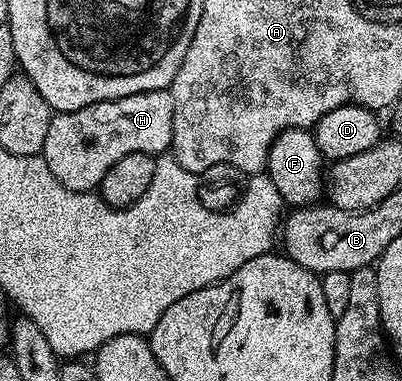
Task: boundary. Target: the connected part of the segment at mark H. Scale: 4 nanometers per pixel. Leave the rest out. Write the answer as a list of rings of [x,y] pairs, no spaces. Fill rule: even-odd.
[[[169,89],[152,92],[136,92],[132,96],[120,96],[116,100],[104,100],[88,104],[88,108],[76,108],[72,112],[55,113],[48,124],[48,136],[44,140],[41,158],[48,164],[48,172],[64,188],[69,190],[97,191],[104,176],[116,160],[132,156],[132,152],[161,156],[170,150],[172,144],[172,96]]]

